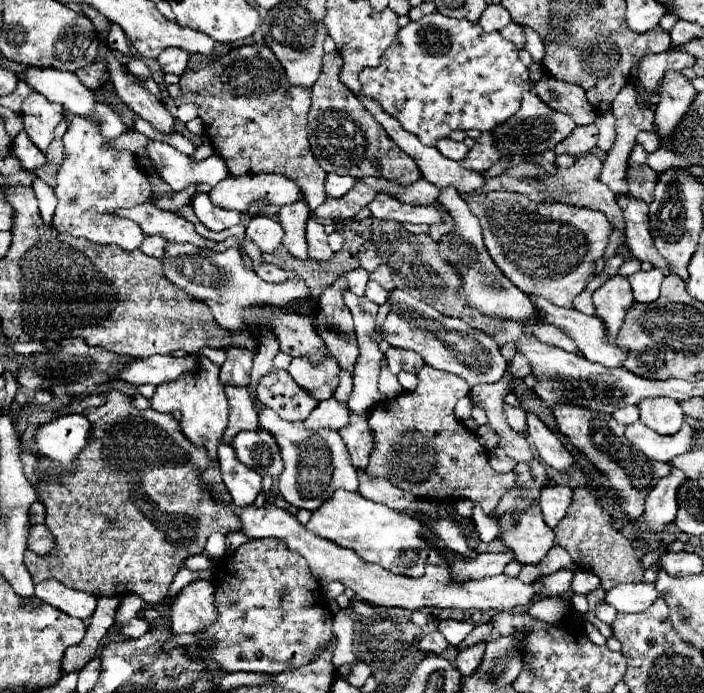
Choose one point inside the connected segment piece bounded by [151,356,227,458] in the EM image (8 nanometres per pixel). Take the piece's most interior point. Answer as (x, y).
(199, 397)

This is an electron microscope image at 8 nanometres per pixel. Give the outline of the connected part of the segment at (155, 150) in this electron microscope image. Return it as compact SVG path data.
M149 140L147 156L151 162L159 166L159 174L163 180L175 190L181 192L189 184L219 184L223 178L227 178L227 166L221 156L213 154L207 160L193 162L189 156L181 154L173 146L165 142Z

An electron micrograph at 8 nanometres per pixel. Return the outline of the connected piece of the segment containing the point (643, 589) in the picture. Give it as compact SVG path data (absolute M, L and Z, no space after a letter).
M641 582L641 584L619 584L607 592L605 602L611 604L619 612L643 612L647 610L657 598L665 594L655 588L655 582Z

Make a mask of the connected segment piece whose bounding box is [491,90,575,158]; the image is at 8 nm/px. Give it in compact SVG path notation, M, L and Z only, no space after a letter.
M529 90L523 94L521 108L511 118L497 124L491 132L497 140L497 150L501 158L507 158L515 154L533 156L533 154L543 154L545 150L553 150L563 138L567 138L573 132L573 128L575 128L573 118L551 110L549 106L545 106L545 102L541 102L541 98L537 98L537 94L533 94L533 90Z

